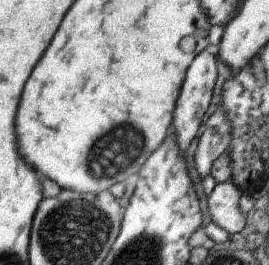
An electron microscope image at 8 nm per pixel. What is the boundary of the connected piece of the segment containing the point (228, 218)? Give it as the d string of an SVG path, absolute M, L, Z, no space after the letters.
M232 179L217 184L208 195L208 210L213 224L223 228L231 237L236 237L247 226L247 214L241 210L244 192Z

